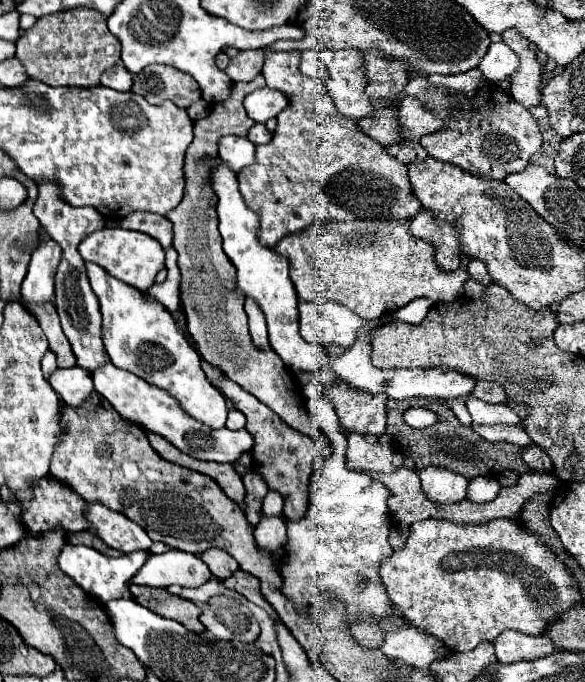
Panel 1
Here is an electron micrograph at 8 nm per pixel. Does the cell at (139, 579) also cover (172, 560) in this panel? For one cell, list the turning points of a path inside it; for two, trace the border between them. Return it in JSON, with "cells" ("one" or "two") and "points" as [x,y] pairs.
{"cells":"one","points":[[155,568]]}

